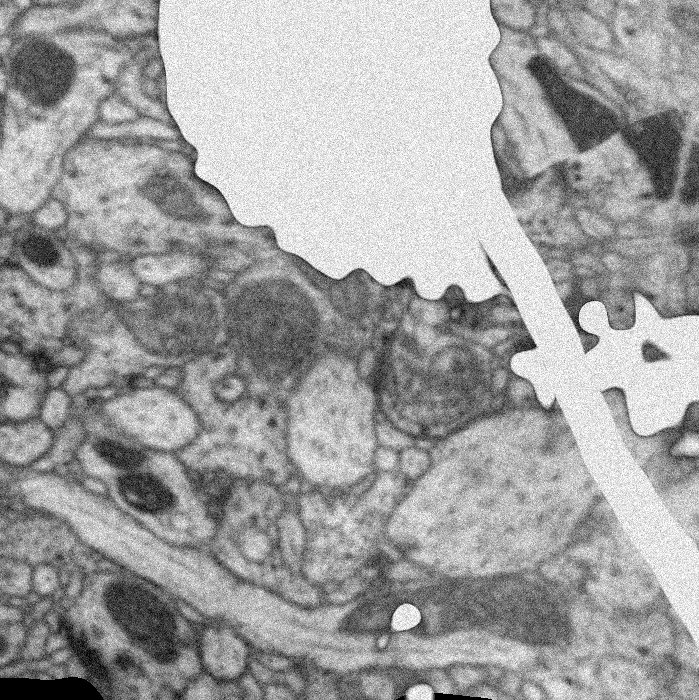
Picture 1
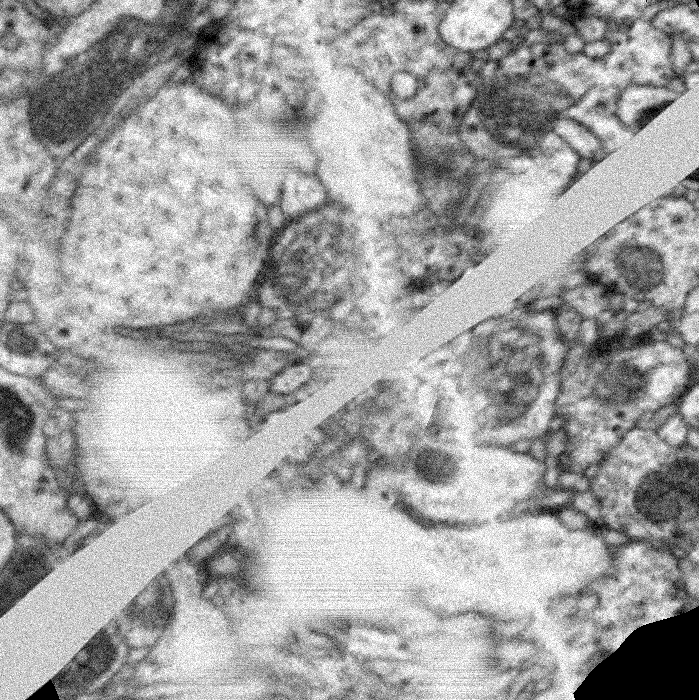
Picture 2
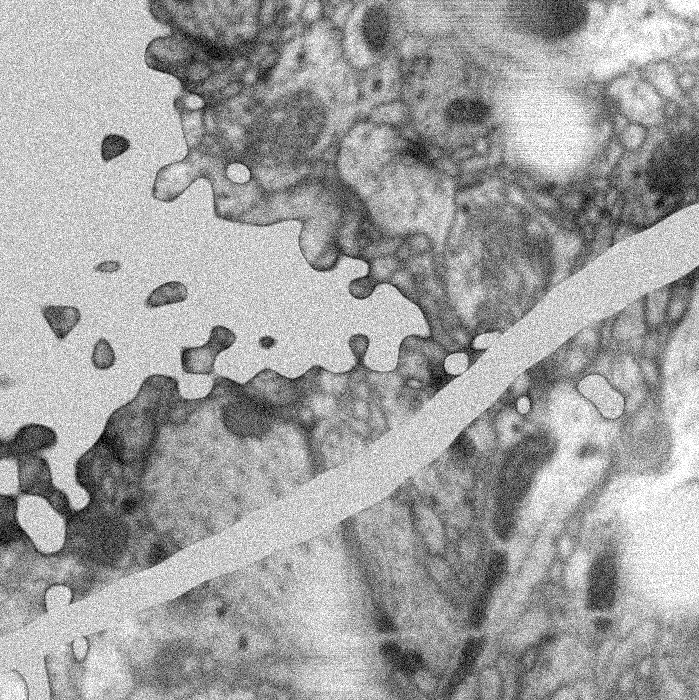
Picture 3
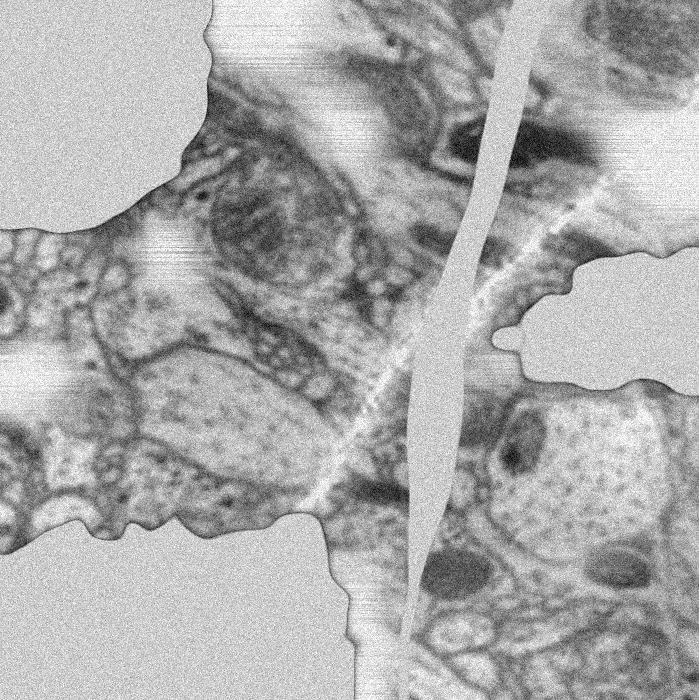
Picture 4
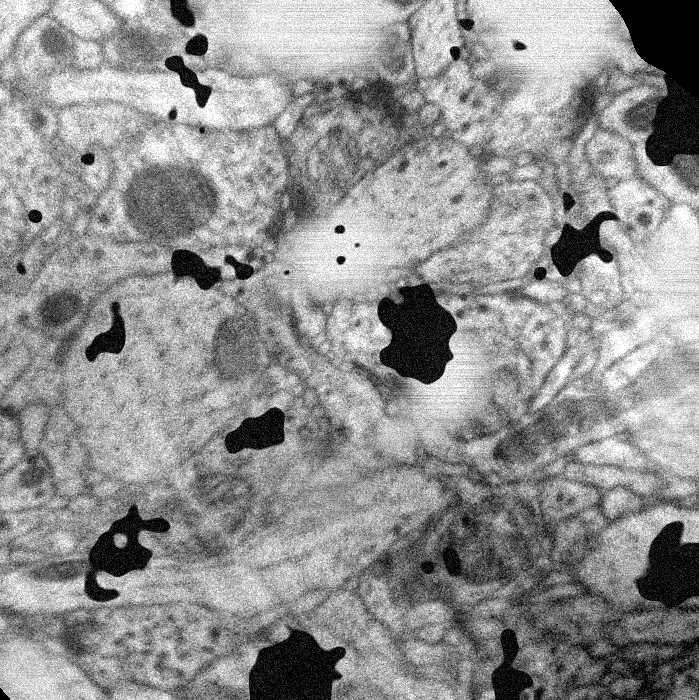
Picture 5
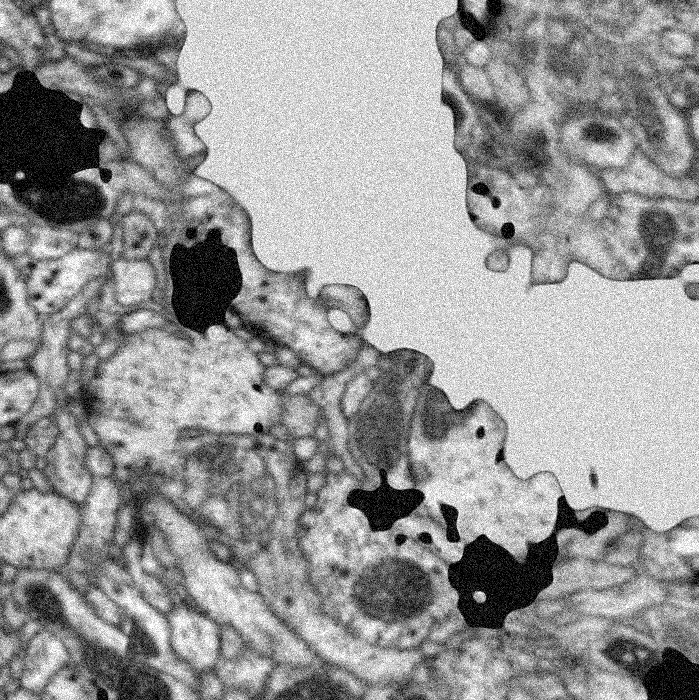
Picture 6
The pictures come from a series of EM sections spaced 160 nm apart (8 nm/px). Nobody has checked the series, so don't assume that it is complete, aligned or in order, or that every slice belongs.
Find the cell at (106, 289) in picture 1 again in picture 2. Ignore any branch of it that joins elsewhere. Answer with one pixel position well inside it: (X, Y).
(586, 145)

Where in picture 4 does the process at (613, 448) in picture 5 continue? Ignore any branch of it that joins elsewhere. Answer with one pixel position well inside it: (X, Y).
(252, 83)

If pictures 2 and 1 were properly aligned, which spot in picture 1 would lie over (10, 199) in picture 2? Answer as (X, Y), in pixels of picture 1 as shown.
(613, 580)

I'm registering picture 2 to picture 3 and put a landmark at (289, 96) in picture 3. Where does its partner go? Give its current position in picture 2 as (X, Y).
(570, 93)

